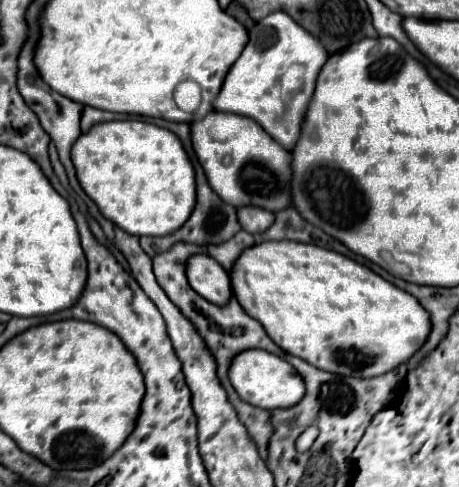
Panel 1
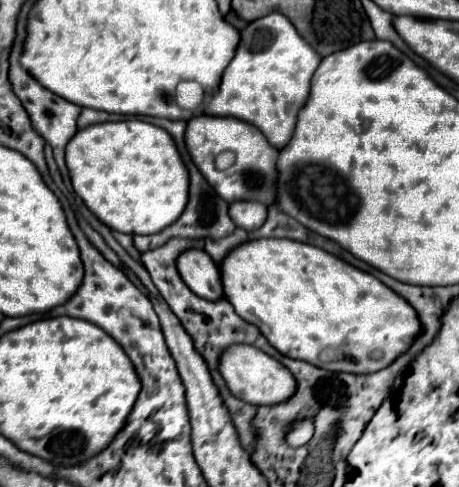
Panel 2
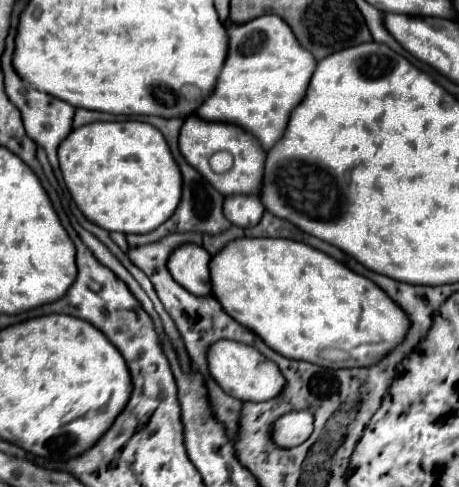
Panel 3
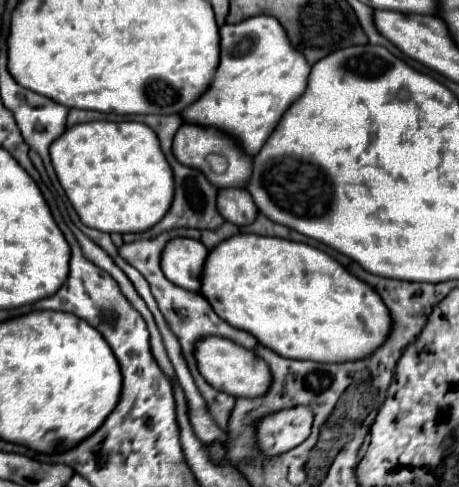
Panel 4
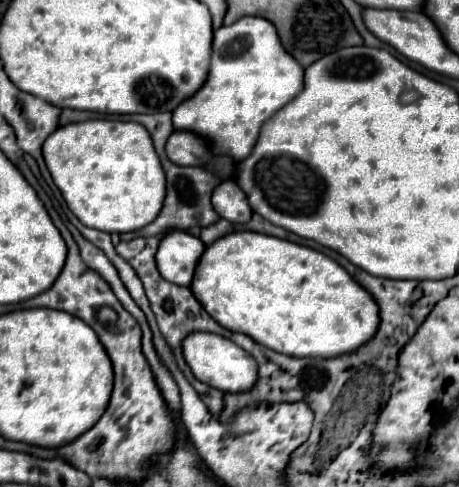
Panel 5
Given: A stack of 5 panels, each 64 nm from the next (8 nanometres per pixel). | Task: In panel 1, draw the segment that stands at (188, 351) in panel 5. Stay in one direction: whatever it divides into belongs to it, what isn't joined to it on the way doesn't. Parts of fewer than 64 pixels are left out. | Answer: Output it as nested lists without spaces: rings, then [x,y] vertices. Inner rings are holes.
[[[248,350],[248,352],[242,352],[240,356],[236,356],[236,360],[232,360],[232,368],[230,368],[230,382],[244,402],[258,406],[262,410],[292,408],[306,394],[302,376],[290,364],[286,364],[286,360],[282,360],[276,354],[264,352],[264,350]]]

